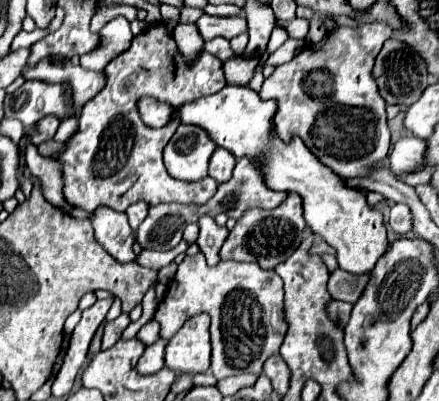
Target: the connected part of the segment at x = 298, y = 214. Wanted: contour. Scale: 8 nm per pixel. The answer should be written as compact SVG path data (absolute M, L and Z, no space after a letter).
M288 194L286 200L272 208L252 208L248 210L232 228L226 242L220 248L220 260L240 260L240 262L256 262L264 270L274 270L284 258L288 258L302 240L302 232L306 228L302 200L298 194Z

